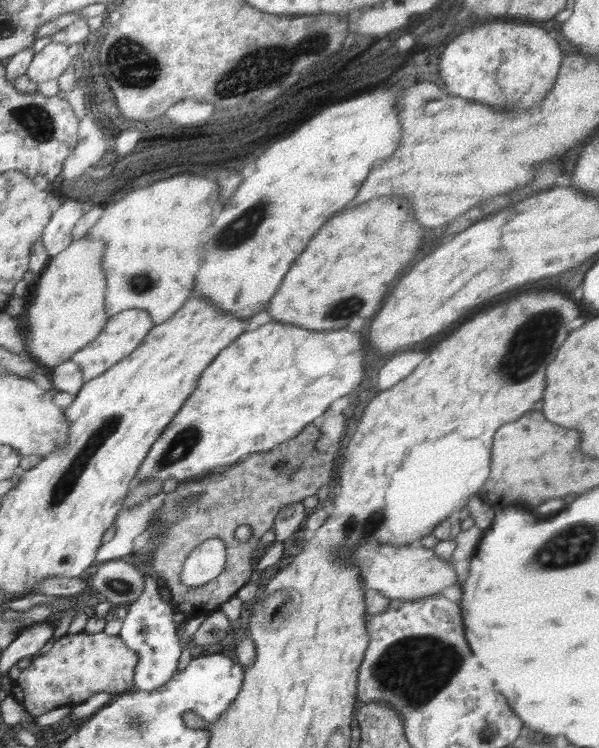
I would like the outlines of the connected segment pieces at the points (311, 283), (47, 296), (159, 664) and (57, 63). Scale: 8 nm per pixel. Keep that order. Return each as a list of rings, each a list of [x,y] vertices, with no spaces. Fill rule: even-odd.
[[[382,196],[382,200],[370,200],[370,204],[362,204],[362,208],[352,208],[334,216],[334,220],[330,220],[330,224],[322,228],[318,236],[314,236],[314,244],[310,244],[310,248],[302,252],[302,260],[293,264],[294,268],[290,267],[290,276],[285,276],[282,290],[279,288],[278,296],[274,296],[274,302],[270,302],[270,308],[266,312],[280,323],[288,322],[310,330],[326,331],[338,330],[340,318],[344,322],[342,326],[348,326],[350,318],[356,316],[364,304],[380,304],[388,294],[392,282],[402,276],[404,268],[408,268],[420,252],[416,250],[416,246],[420,244],[420,236],[400,234],[426,231],[410,212],[408,204],[402,198]]]
[[[82,238],[72,242],[60,256],[54,256],[44,270],[38,282],[38,295],[27,303],[23,317],[27,328],[26,353],[41,365],[54,368],[72,360],[104,330],[110,318],[105,309],[106,278],[100,266],[104,250],[104,242]]]
[[[152,573],[145,575],[145,589],[137,602],[129,606],[129,611],[123,620],[117,634],[122,637],[133,652],[138,654],[139,660],[134,669],[133,682],[137,691],[152,691],[170,682],[176,674],[179,659],[185,642],[177,635],[174,625],[174,606],[165,602],[157,589],[158,580]]]
[[[49,42],[42,50],[35,53],[26,76],[36,84],[58,77],[70,66],[72,56],[68,54],[68,45]]]

